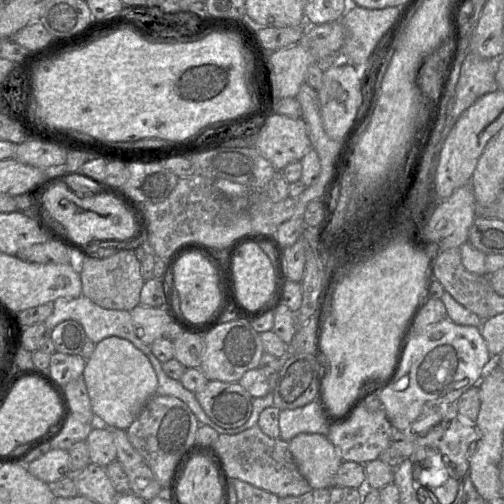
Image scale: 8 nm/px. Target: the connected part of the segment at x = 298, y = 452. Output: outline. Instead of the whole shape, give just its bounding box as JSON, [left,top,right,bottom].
[288,433,343,489]

